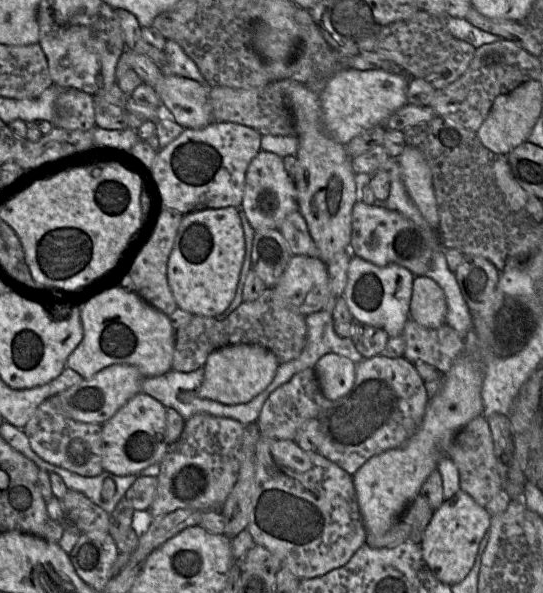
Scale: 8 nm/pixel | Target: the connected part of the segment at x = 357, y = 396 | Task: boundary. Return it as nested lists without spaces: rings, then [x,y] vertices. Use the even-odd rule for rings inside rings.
[[[380,354],[363,359],[357,364],[356,379],[351,390],[342,398],[333,401],[327,412],[320,408],[319,453],[352,476],[371,457],[404,445],[419,429],[428,401],[425,381],[416,370],[414,363],[404,356],[390,358]]]

